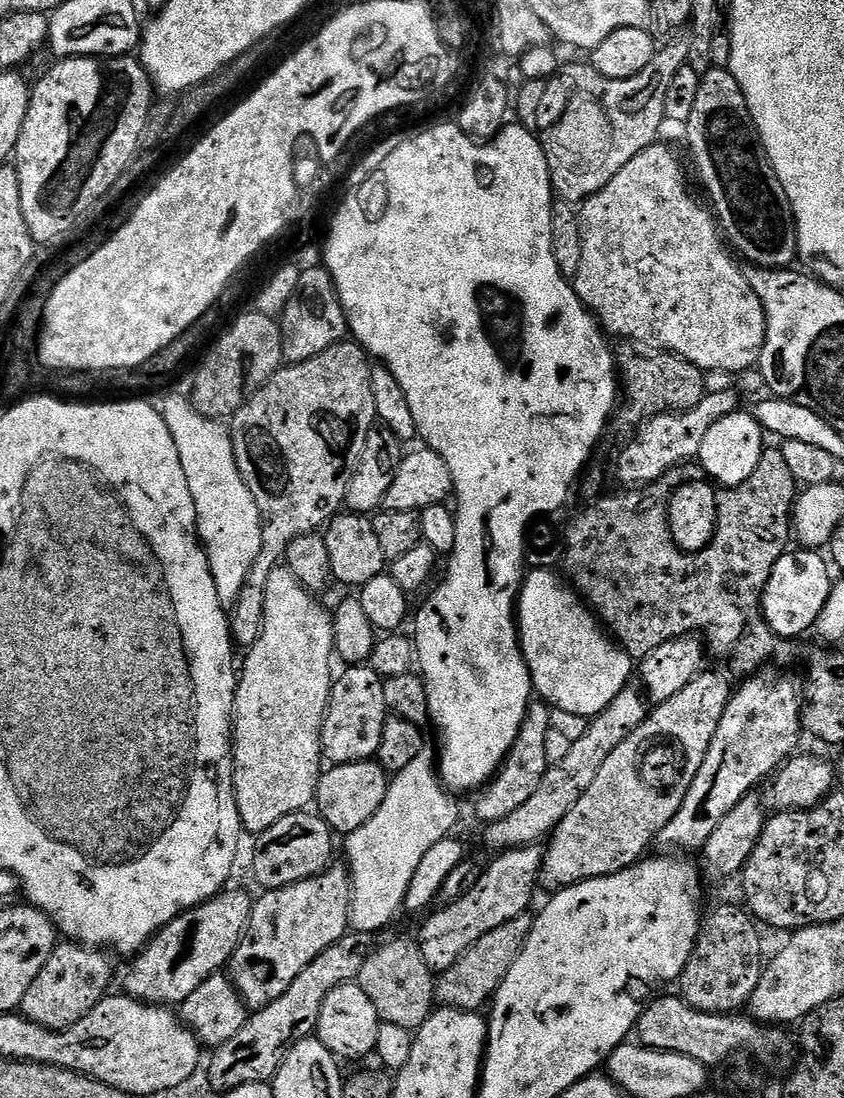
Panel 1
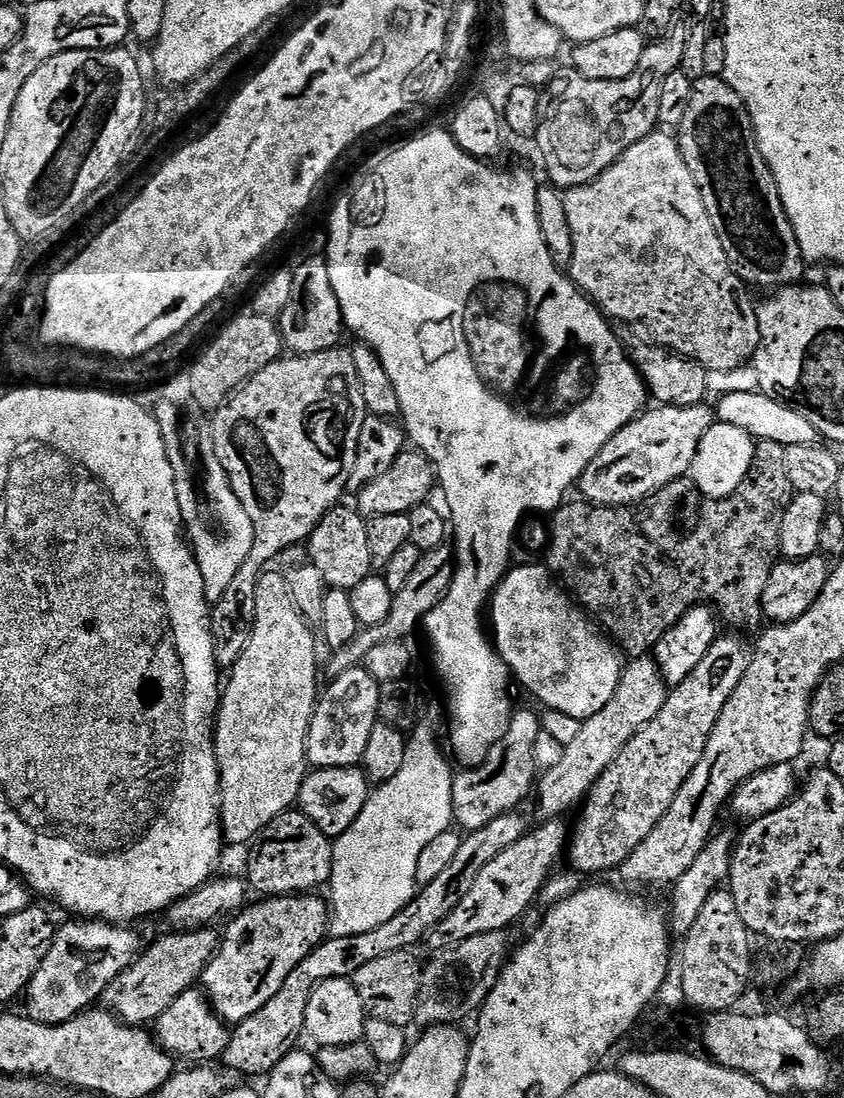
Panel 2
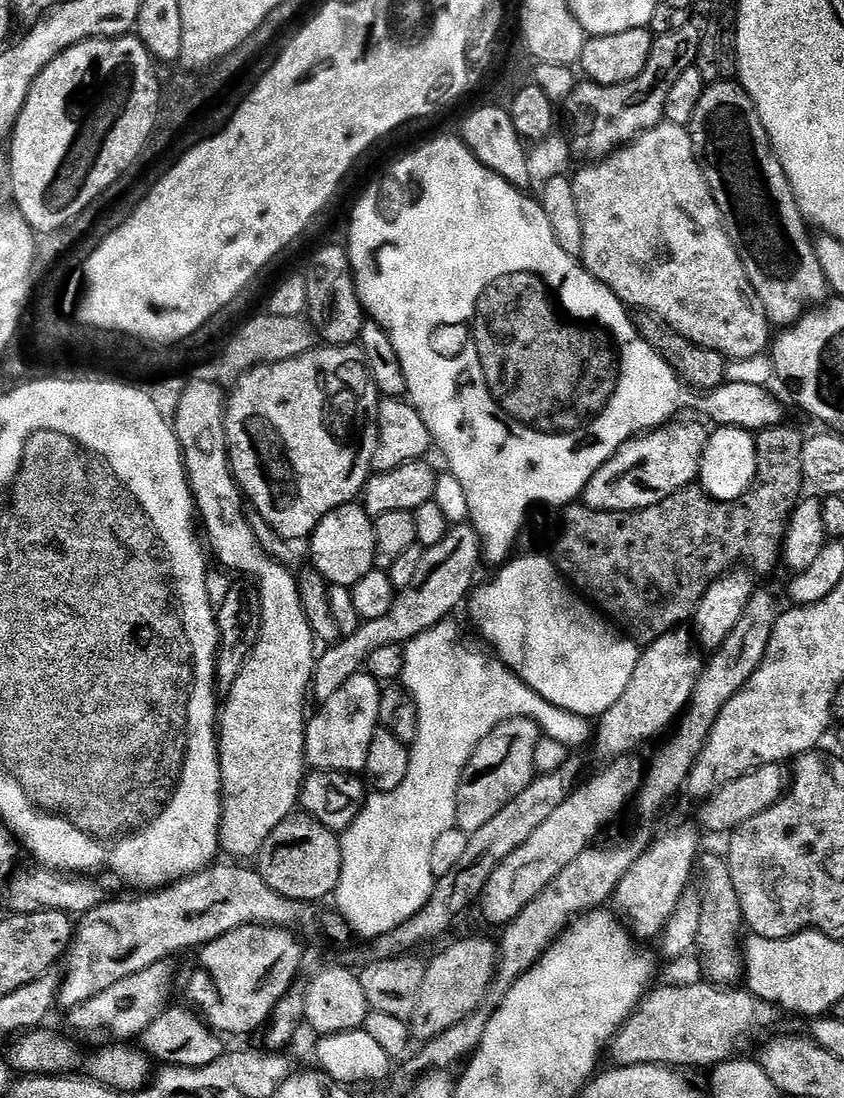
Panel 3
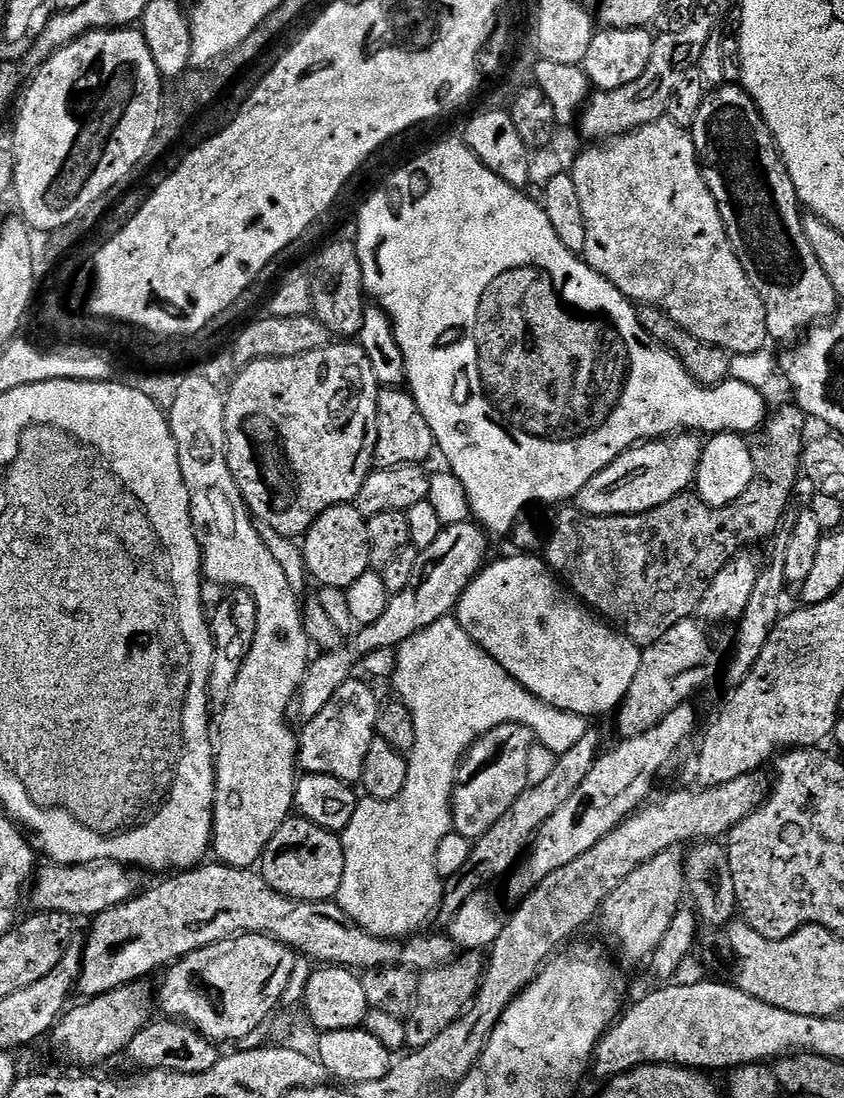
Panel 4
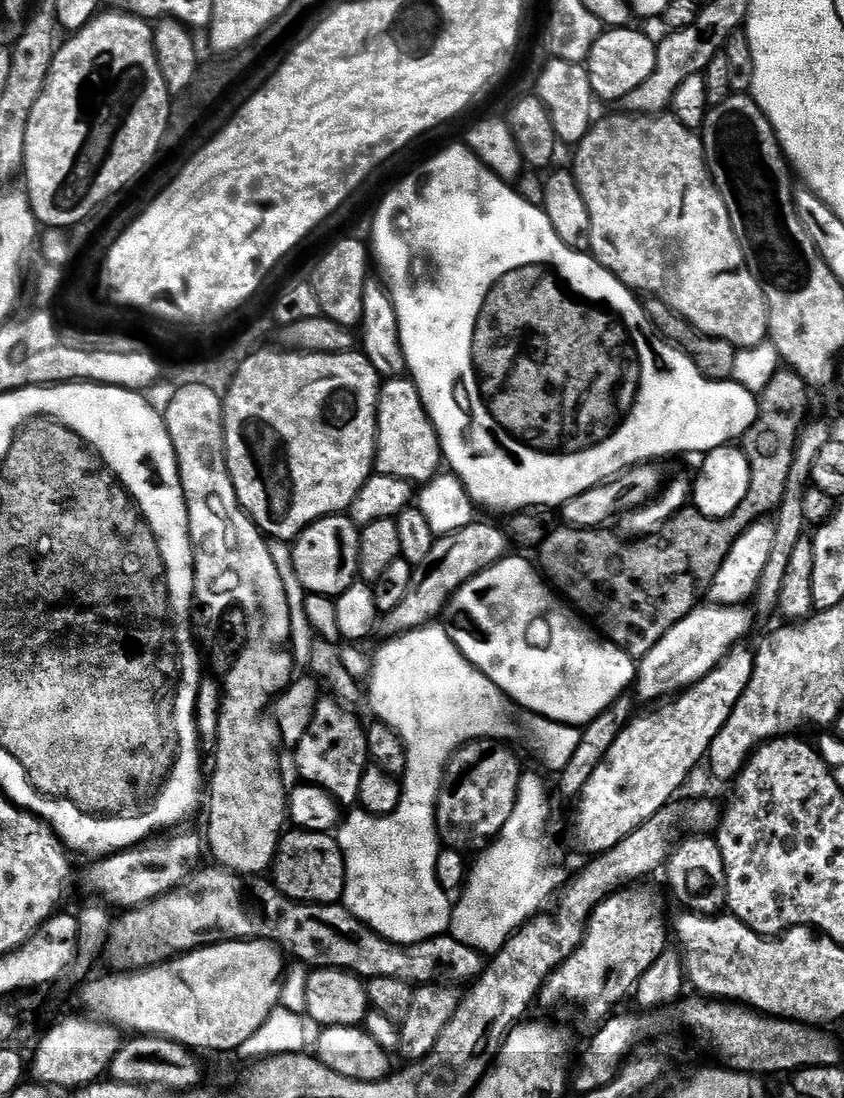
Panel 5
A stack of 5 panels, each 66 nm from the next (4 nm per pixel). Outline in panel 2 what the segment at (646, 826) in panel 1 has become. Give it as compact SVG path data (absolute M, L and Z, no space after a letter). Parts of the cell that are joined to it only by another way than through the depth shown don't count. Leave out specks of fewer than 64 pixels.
M721 635L715 641L706 658L698 664L691 676L685 678L669 695L667 702L658 718L651 720L632 741L614 758L614 762L600 775L598 782L592 787L579 809L580 821L570 836L570 843L566 849L567 859L572 859L571 867L577 873L608 872L619 869L625 864L638 846L646 842L648 835L662 822L664 815L676 803L678 794L684 783L688 781L693 770L702 762L702 754L706 750L709 738L712 737L714 726L718 722L726 702L738 690L742 678L748 672L750 663L750 644L743 640L743 635Z

